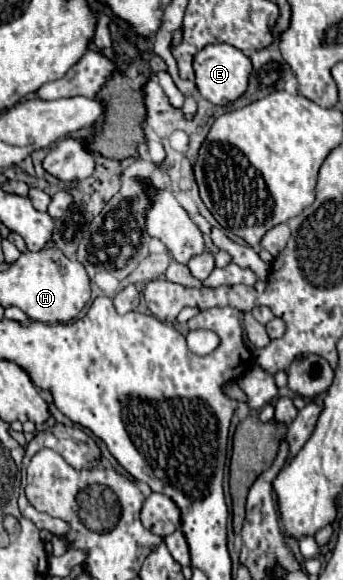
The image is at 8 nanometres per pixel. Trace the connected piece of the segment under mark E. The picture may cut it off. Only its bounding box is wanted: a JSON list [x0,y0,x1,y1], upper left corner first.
[194,44,252,106]

